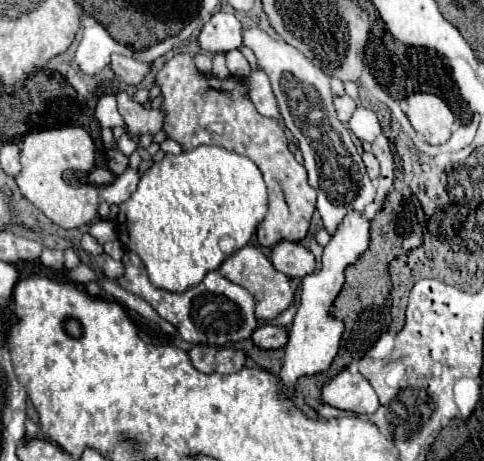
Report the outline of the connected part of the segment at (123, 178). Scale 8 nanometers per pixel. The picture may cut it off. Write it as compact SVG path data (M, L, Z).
M127 168L121 176L115 178L115 182L111 182L101 190L101 196L107 204L121 204L131 198L137 184L139 184L139 170Z

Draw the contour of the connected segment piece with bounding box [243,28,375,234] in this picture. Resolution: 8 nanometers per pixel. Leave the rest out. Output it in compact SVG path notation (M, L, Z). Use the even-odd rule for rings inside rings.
M247 28L243 32L243 44L255 52L259 70L267 72L271 80L281 118L289 132L295 136L299 150L303 152L309 184L317 192L317 210L325 228L329 234L333 234L339 220L349 210L365 210L365 206L373 202L375 186L365 172L365 164L351 140L351 132L335 116L329 76L313 62L309 62L295 46L289 46L283 40L275 40L259 28Z

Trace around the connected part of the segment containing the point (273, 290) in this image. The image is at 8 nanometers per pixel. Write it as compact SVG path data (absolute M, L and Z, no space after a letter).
M245 246L245 248L237 250L233 256L229 256L221 264L219 272L227 280L231 280L231 282L235 282L235 284L239 284L243 288L247 288L253 294L253 298L257 300L255 302L255 316L259 320L273 320L273 318L277 318L283 310L287 310L293 304L295 290L291 288L289 278L283 272L275 270L273 264L265 258L265 254L257 246Z

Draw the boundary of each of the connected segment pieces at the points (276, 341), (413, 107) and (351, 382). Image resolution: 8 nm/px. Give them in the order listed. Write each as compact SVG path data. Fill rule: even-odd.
M259 326L253 332L253 342L261 348L281 348L287 344L287 328L283 326Z
M417 92L398 101L411 126L423 134L429 144L443 144L449 140L455 114L441 96Z
M347 368L323 386L323 400L355 414L373 414L379 408L377 394L363 374L351 374Z

